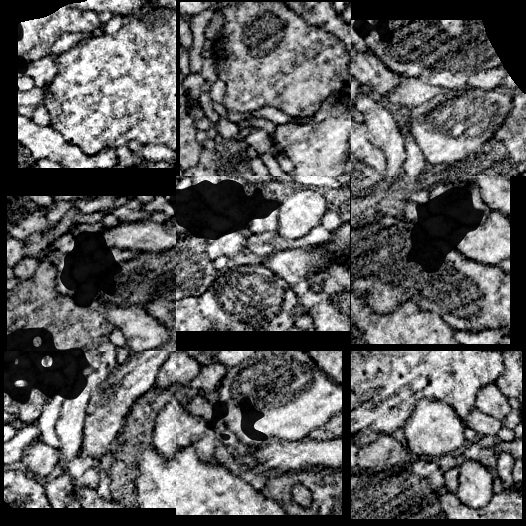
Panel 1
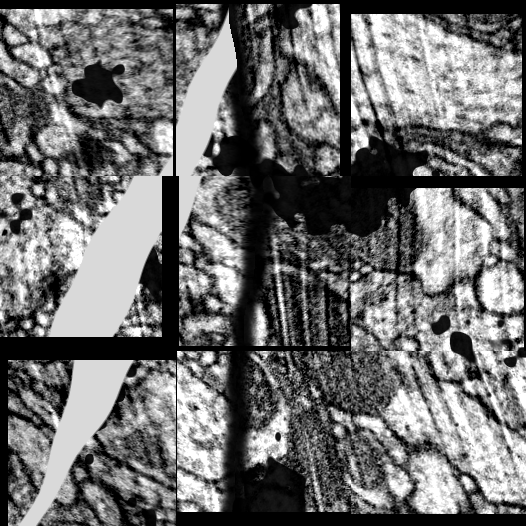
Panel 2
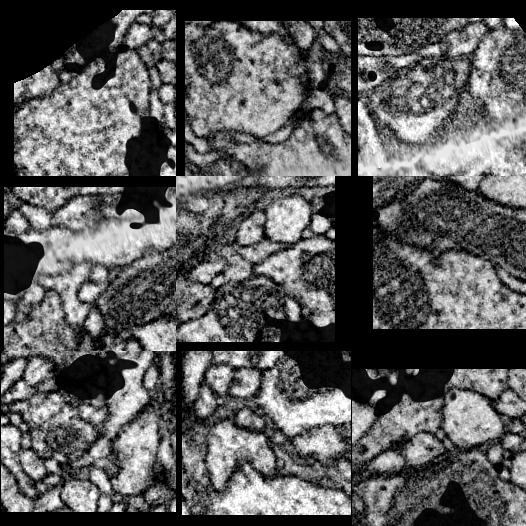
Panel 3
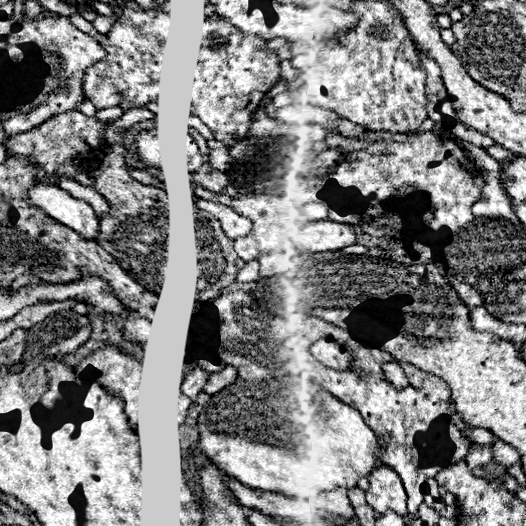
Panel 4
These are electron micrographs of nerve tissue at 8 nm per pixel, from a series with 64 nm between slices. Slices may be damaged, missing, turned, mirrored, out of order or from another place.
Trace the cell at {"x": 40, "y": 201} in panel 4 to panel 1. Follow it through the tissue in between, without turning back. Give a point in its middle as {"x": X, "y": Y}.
{"x": 142, "y": 332}

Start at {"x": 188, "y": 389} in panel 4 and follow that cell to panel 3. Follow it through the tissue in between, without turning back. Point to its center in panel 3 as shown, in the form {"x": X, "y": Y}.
{"x": 247, "y": 418}

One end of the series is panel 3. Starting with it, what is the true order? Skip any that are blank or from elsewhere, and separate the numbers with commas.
3, 1, 2, 4

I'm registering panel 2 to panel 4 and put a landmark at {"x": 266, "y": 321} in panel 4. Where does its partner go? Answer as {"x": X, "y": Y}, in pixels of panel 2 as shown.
{"x": 305, "y": 253}

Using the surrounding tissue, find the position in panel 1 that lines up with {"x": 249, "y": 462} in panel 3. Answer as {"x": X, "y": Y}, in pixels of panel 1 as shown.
{"x": 190, "y": 456}

